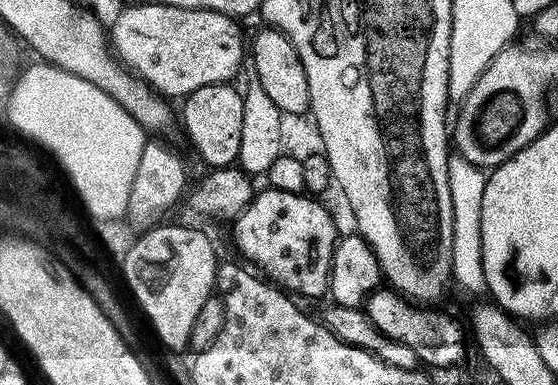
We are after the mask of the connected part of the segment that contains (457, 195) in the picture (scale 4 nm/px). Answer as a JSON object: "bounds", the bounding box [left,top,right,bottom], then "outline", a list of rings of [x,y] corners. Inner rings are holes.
{"bounds":[447,154,487,297],"outline":[[[459,154],[450,155],[447,162],[447,182],[451,186],[451,208],[453,210],[453,279],[469,296],[484,297],[487,292],[487,278],[483,274],[483,190],[486,173],[477,164],[472,164]]]}

